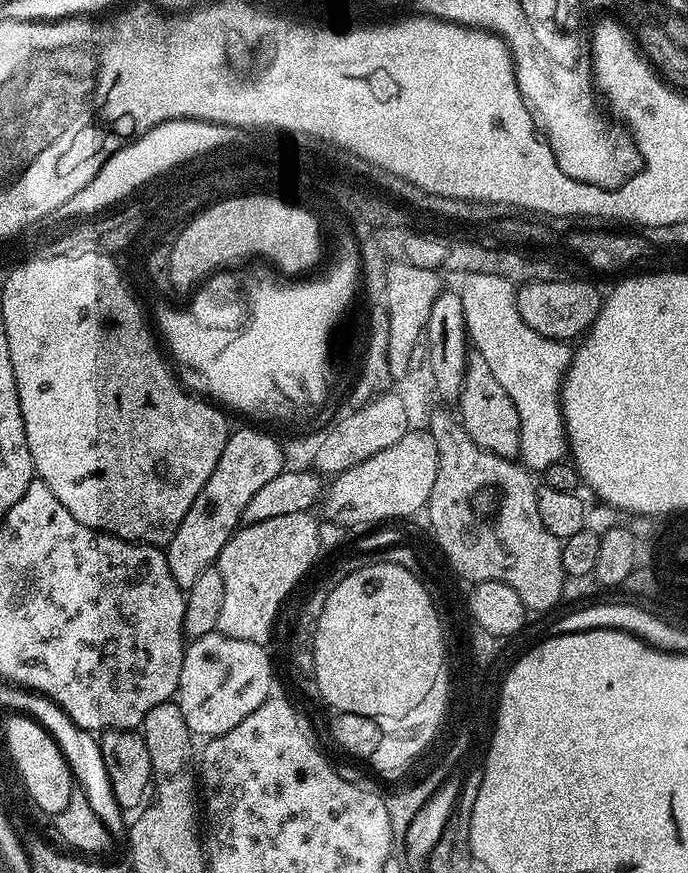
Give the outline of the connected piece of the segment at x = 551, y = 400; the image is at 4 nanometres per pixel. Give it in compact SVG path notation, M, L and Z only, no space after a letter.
M495 274L465 275L463 277L464 288L464 313L466 314L466 326L468 327L469 341L474 345L475 351L486 358L494 378L506 389L506 394L514 402L518 410L518 422L520 423L520 455L525 468L552 468L560 459L565 459L569 451L568 436L564 433L564 415L560 409L560 386L564 383L564 376L568 373L568 367L572 361L573 349L563 340L551 340L522 320L516 305L517 289L506 278Z

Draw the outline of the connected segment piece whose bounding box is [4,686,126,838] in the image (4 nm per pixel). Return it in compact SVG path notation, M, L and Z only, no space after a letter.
M8 686L8 689L4 692L4 700L12 707L12 710L20 714L27 714L31 719L35 720L36 723L41 724L43 728L56 739L56 744L62 750L66 762L72 768L75 783L84 791L86 798L90 798L90 806L94 809L94 814L98 814L98 818L102 818L106 830L110 830L113 838L123 837L126 832L126 820L124 824L126 812L114 798L114 790L110 786L110 778L106 774L106 762L102 762L102 754L100 753L97 737L93 735L93 733L86 732L83 728L79 728L79 726L75 724L59 706L52 703L47 696L41 696L35 692L27 691L19 686Z

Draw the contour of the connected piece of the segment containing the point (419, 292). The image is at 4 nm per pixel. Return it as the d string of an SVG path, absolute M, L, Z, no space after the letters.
M392 262L387 265L384 288L390 322L388 372L393 378L406 374L410 366L410 354L414 354L416 345L421 343L424 327L430 318L430 306L434 306L442 291L438 277L435 271L415 268L410 264Z

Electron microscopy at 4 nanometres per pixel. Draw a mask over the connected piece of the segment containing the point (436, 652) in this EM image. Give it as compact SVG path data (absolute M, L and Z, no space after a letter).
M371 564L357 572L348 572L340 580L328 588L328 597L322 606L322 614L318 618L317 637L314 639L314 680L320 696L336 712L349 712L374 717L377 712L388 712L388 716L396 716L396 712L404 712L404 708L412 708L424 692L428 692L428 684L432 684L432 676L436 676L436 668L440 668L440 628L436 628L436 611L438 604L432 601L425 581L419 576L410 574L402 566L393 564Z

